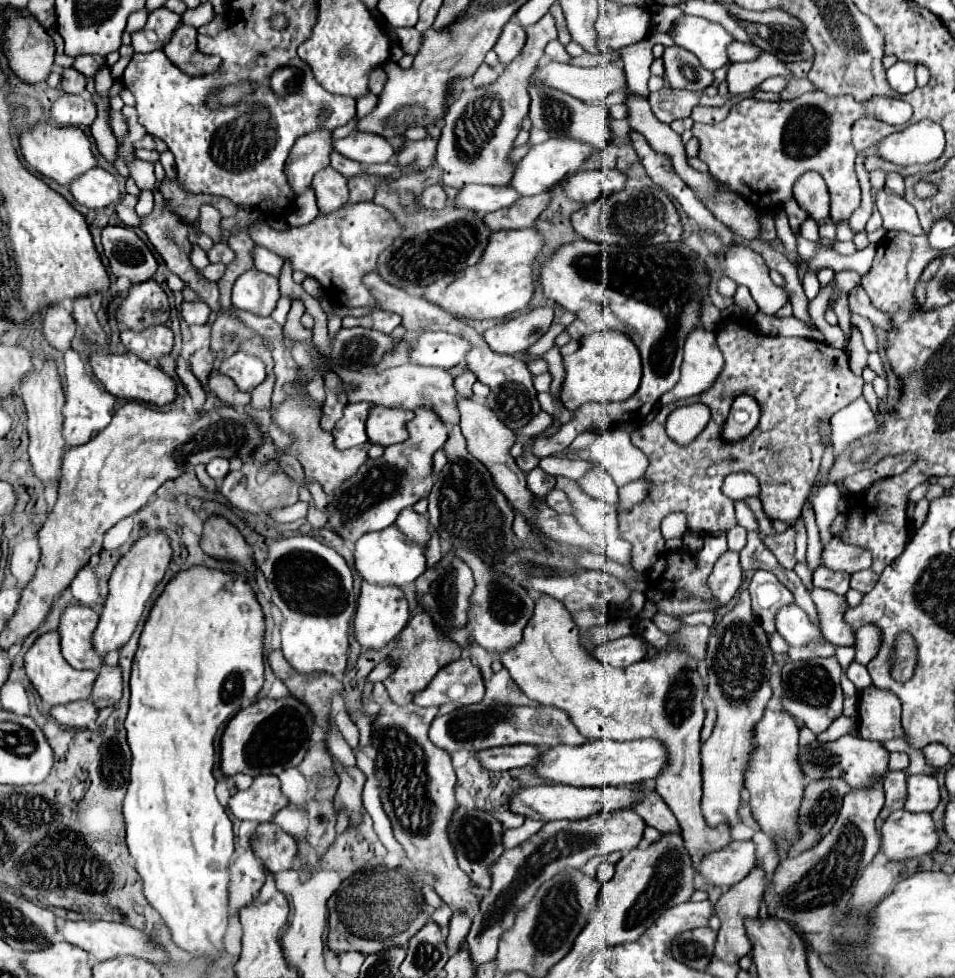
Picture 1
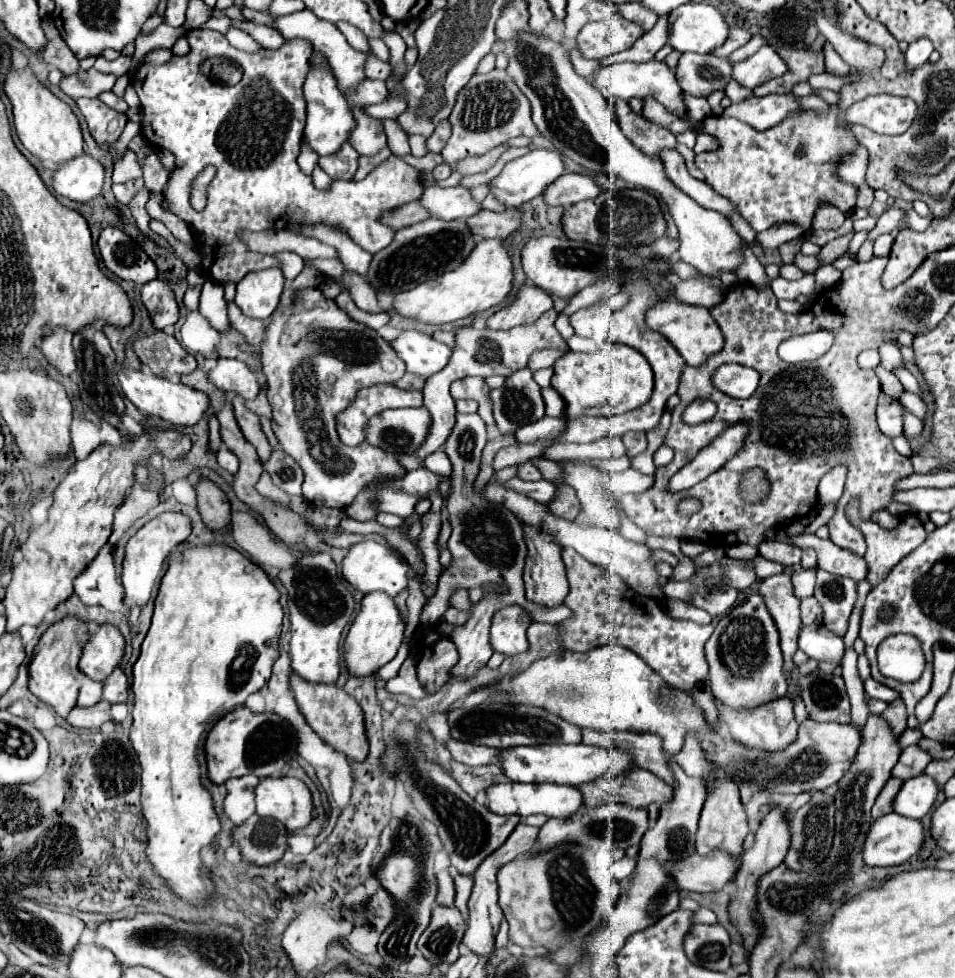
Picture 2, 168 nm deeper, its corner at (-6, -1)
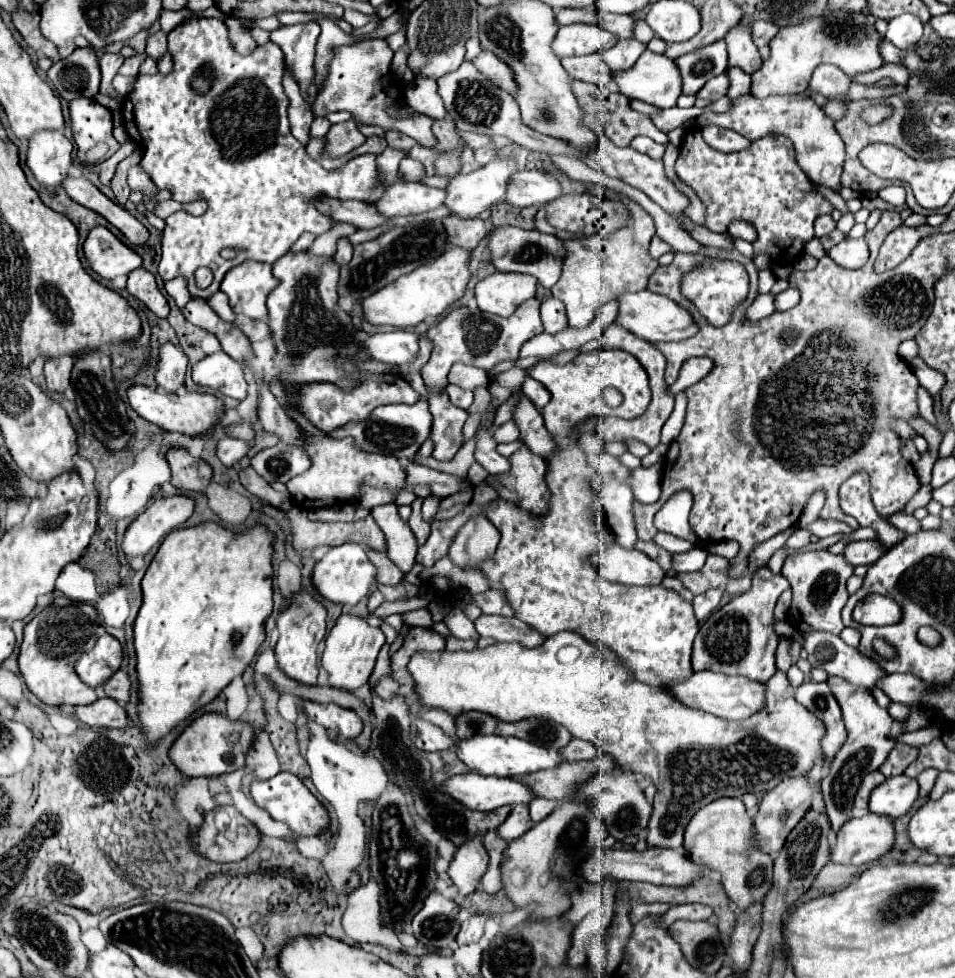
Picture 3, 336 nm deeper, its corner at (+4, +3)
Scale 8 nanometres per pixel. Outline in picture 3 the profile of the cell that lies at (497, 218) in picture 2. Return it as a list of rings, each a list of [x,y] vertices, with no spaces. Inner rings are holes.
[[[448,216],[442,220],[444,228],[446,228],[446,242],[450,246],[458,246],[462,250],[474,250],[476,244],[488,234],[490,226],[488,222],[474,218],[474,220],[462,220],[462,218],[454,218]]]

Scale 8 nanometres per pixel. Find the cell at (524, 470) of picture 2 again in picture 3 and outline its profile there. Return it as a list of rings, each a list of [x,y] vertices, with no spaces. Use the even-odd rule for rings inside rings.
[[[490,428],[476,432],[474,458],[476,458],[476,462],[482,464],[490,474],[502,474],[502,472],[510,470],[508,458],[500,456],[500,454],[496,452],[496,440],[494,440]]]

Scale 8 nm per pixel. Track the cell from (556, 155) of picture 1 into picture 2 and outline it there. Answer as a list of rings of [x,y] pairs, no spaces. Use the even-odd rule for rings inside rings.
[[[532,150],[530,154],[516,158],[504,166],[500,176],[492,180],[492,194],[506,206],[506,208],[518,208],[524,202],[530,202],[536,196],[542,196],[548,184],[552,184],[556,178],[560,178],[566,172],[564,158],[558,150]]]

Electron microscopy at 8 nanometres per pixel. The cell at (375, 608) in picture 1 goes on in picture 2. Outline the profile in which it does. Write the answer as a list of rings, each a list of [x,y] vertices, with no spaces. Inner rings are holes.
[[[384,592],[366,594],[362,600],[362,608],[346,636],[344,654],[346,654],[346,666],[348,666],[350,674],[366,676],[368,672],[376,672],[386,662],[390,662],[396,656],[396,652],[404,640],[404,628],[406,628],[406,622],[400,616],[392,596],[388,596]]]

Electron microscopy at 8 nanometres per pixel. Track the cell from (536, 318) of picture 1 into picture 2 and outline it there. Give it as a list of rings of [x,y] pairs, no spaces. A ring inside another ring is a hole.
[[[526,284],[520,288],[518,298],[500,312],[492,314],[486,320],[486,328],[492,330],[510,330],[520,324],[534,324],[546,310],[550,310],[552,298],[542,288],[536,288],[532,284]]]

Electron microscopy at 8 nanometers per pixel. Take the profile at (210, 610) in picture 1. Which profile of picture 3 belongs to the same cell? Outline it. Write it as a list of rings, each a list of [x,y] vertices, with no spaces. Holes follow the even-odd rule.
[[[202,522],[198,526],[190,526],[190,528],[180,528],[170,532],[164,542],[160,544],[156,556],[152,558],[144,578],[142,578],[142,592],[144,592],[144,602],[142,608],[138,612],[136,618],[136,626],[134,626],[134,644],[136,644],[136,656],[138,656],[138,680],[140,680],[140,706],[138,706],[138,714],[140,720],[144,724],[144,732],[150,744],[156,744],[162,736],[166,736],[178,722],[182,722],[184,718],[188,718],[192,712],[196,712],[200,706],[206,704],[206,700],[214,700],[222,688],[238,674],[242,674],[248,664],[254,660],[254,654],[258,652],[258,648],[264,642],[264,624],[268,620],[268,616],[272,614],[272,552],[274,552],[274,532],[270,532],[264,524],[254,524],[248,530],[244,530],[244,534],[232,532],[228,528],[222,528],[216,522]]]

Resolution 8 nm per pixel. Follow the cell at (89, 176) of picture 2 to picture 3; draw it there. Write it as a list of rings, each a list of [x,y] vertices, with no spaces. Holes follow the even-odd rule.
[[[58,130],[36,132],[28,140],[26,164],[40,184],[62,184],[72,166],[72,142]]]

